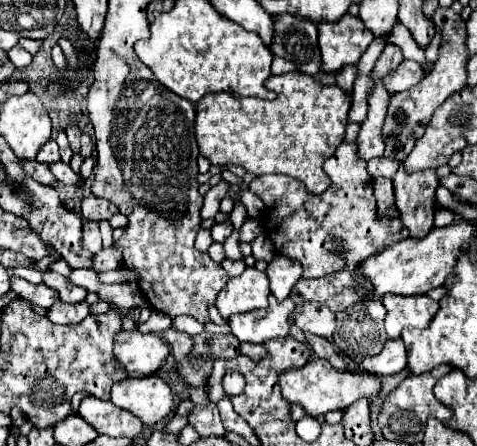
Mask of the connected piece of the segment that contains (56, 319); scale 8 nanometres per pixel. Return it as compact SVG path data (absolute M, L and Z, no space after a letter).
M55 301L47 309L47 319L51 323L59 323L59 325L79 323L87 315L89 315L89 305L85 301L83 303L77 303L77 305L69 305L69 303L63 303L63 301Z

